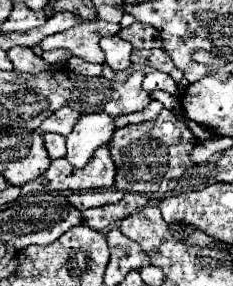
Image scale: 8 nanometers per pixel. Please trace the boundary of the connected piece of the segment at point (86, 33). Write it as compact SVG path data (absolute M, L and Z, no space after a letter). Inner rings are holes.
M95 18L93 22L79 22L73 28L47 36L41 42L43 50L55 50L55 48L69 48L75 56L90 63L103 64L104 52L101 50L99 41L103 36L113 36L121 30L119 24L111 24L105 20Z

